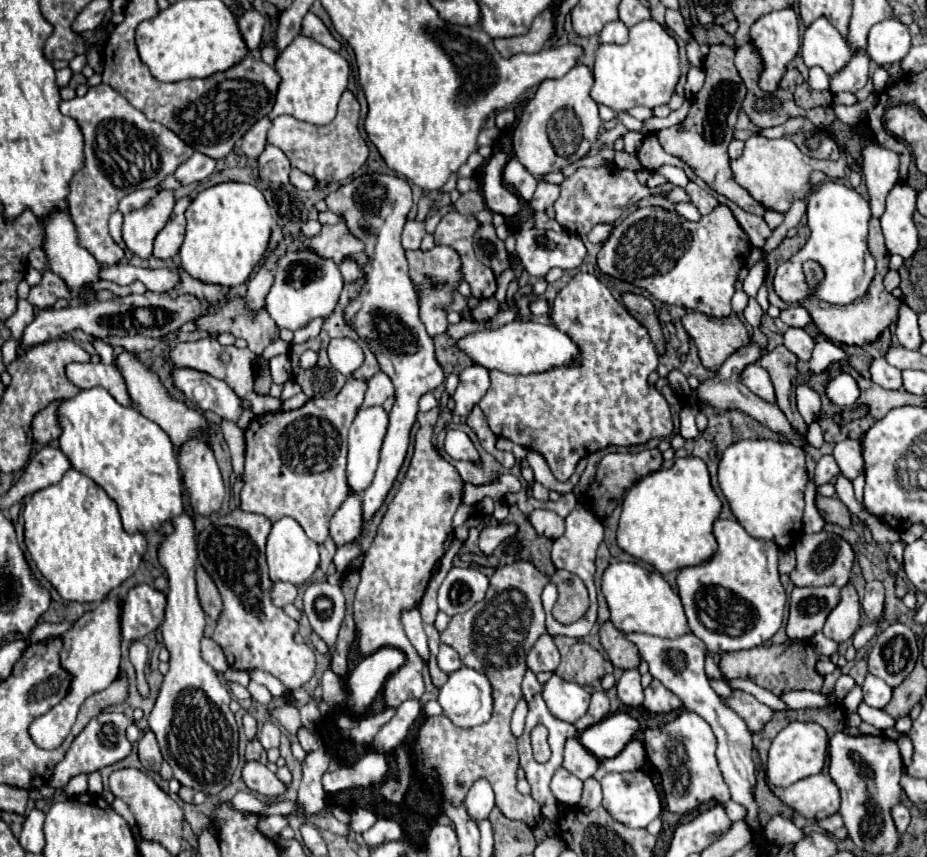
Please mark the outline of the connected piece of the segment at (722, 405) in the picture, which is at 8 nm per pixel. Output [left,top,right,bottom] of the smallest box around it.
[698,330,808,448]

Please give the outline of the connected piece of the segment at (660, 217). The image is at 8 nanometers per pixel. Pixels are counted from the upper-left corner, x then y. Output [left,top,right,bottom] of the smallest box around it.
[598,204,750,318]

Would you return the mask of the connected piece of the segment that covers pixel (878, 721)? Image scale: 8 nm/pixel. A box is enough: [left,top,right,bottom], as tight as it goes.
[858,702,882,728]

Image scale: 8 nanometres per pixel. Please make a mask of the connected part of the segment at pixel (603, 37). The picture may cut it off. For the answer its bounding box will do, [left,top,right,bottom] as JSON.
[600,20,628,44]

